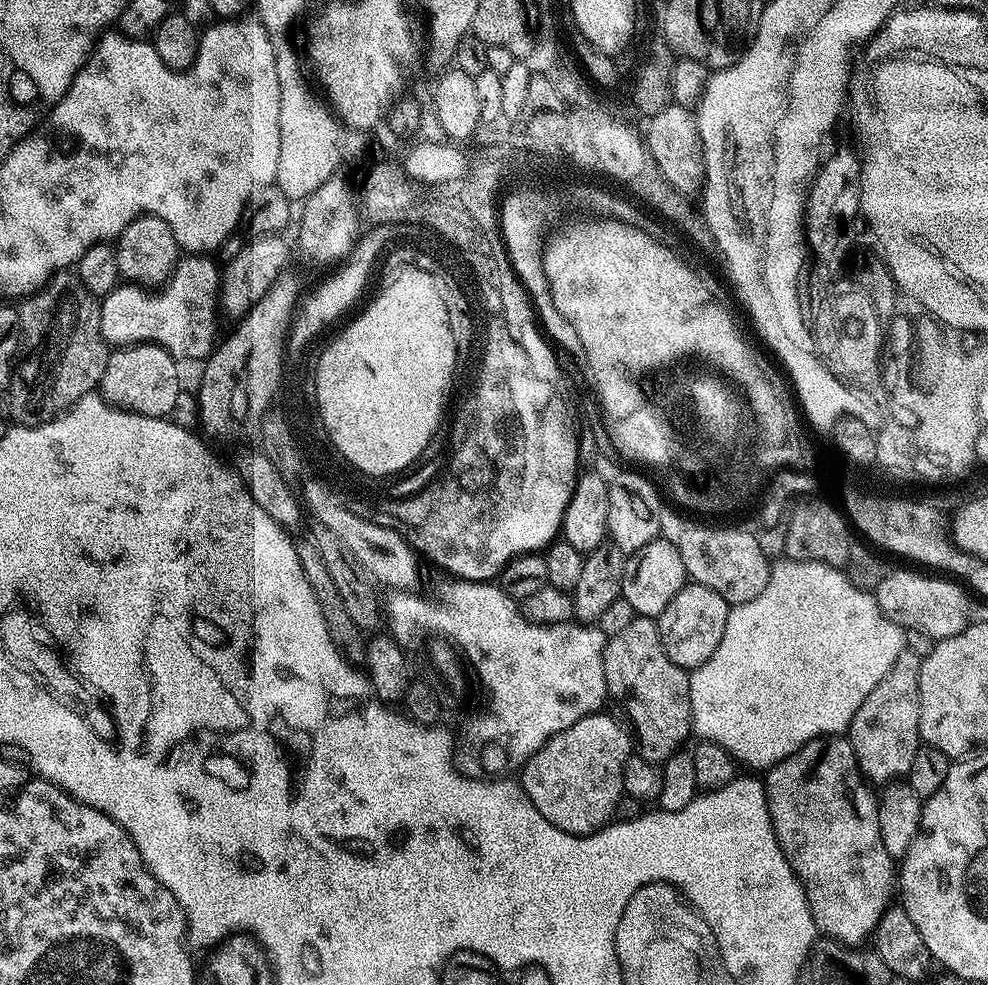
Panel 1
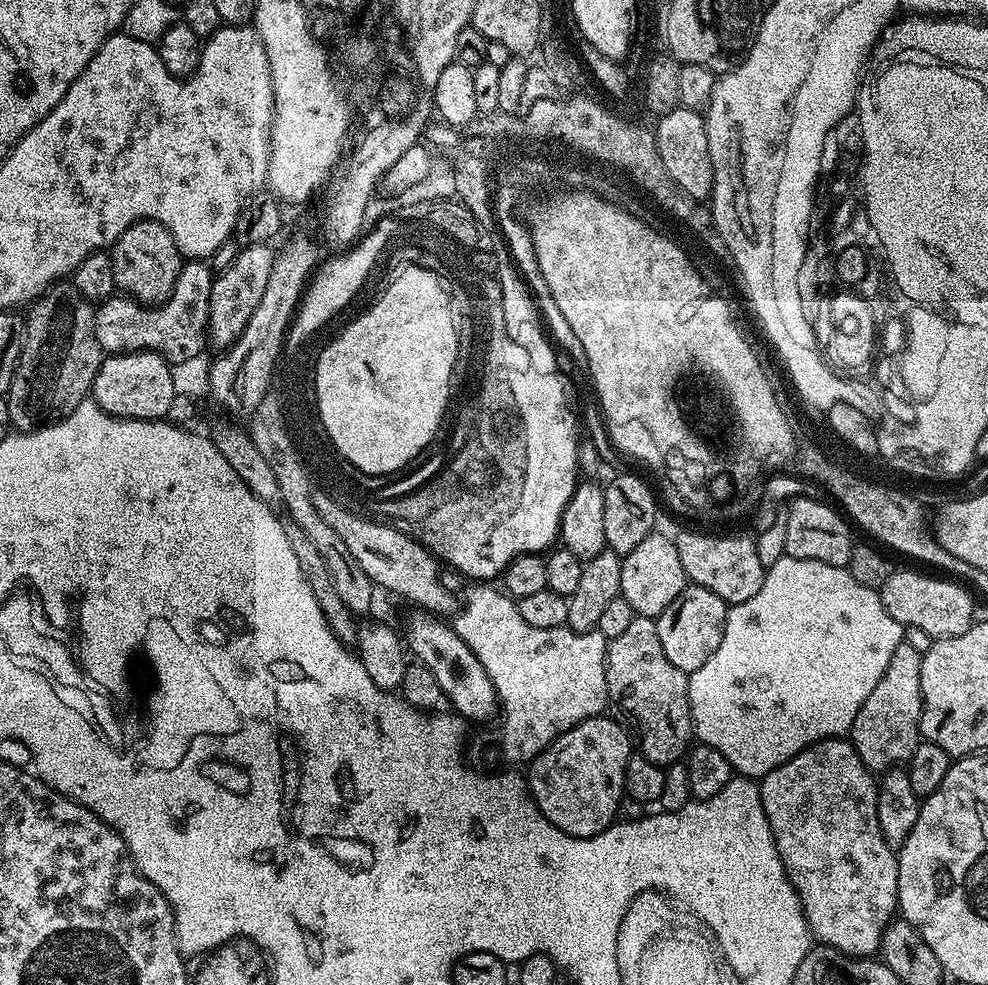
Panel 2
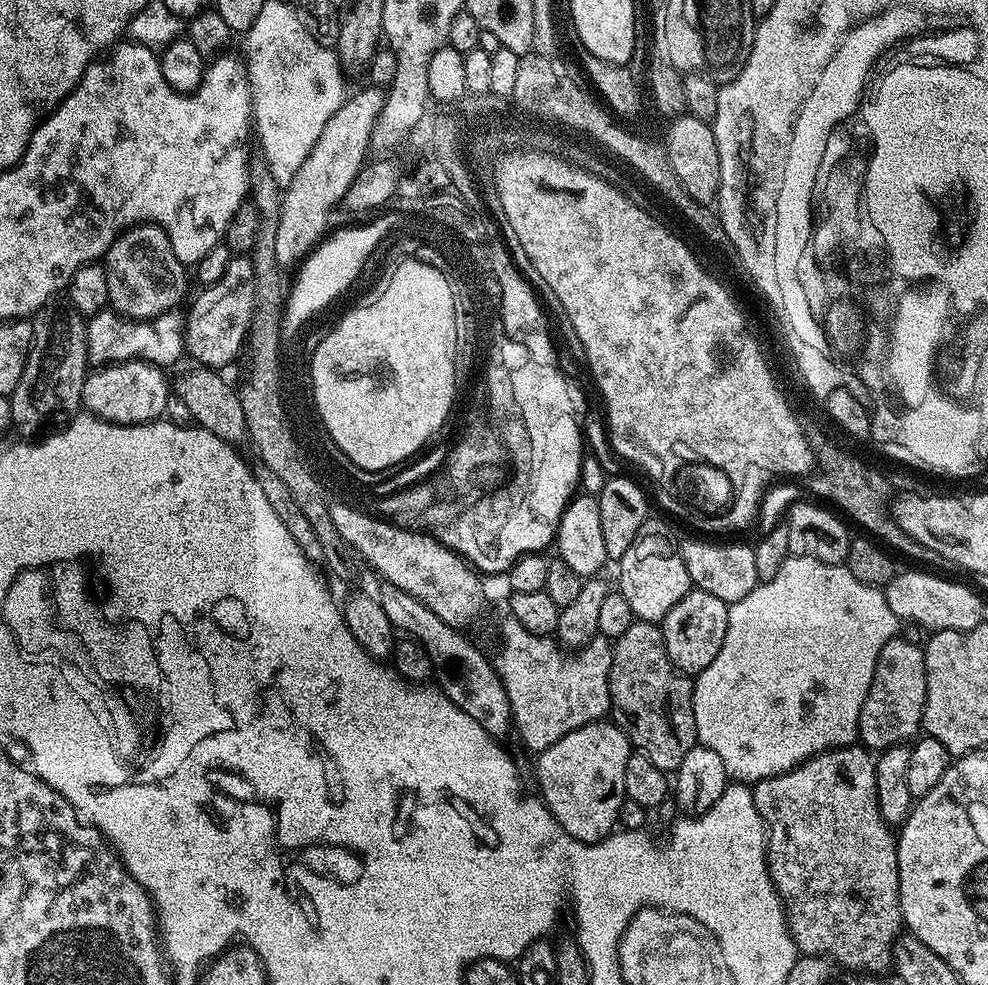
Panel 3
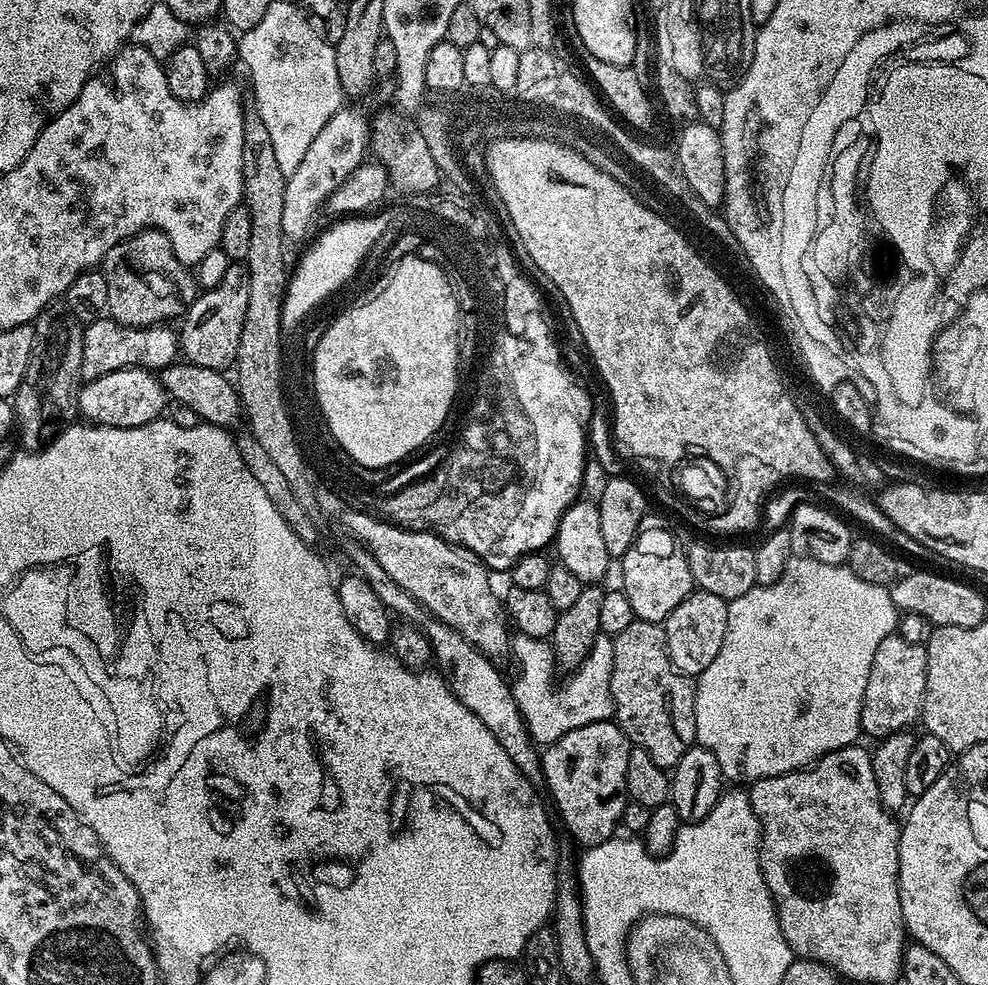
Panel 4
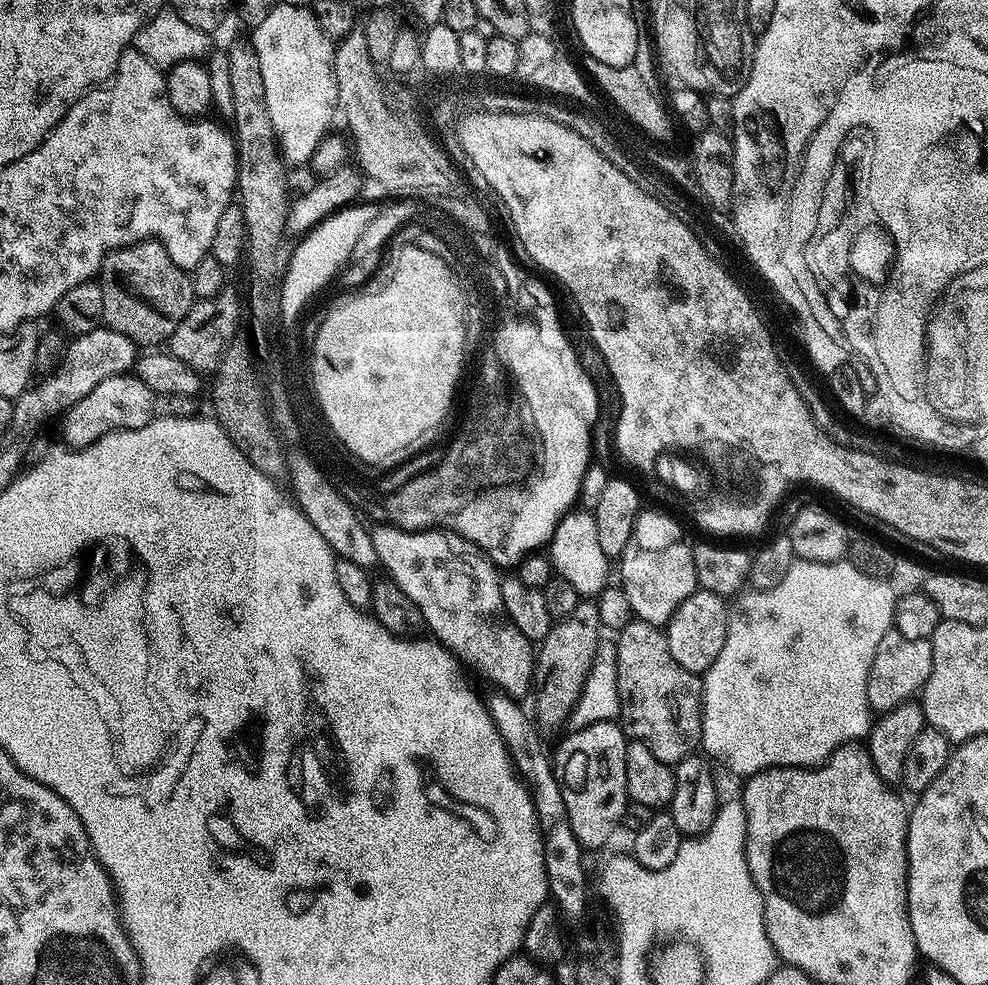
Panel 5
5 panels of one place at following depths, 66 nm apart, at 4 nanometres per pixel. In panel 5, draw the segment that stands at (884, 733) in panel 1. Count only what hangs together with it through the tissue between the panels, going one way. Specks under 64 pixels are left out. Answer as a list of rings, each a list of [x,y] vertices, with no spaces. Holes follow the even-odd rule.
[[[898,631],[886,633],[874,650],[874,662],[870,666],[870,678],[866,682],[868,706],[873,713],[885,714],[909,703],[924,691],[924,683],[932,669],[932,642],[918,638],[906,638]]]

